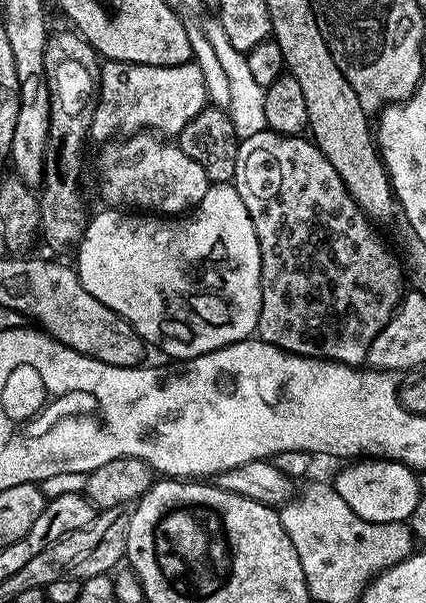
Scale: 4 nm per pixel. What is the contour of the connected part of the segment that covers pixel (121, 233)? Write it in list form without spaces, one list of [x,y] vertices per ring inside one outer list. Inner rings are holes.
[[[231,183],[210,184],[207,195],[188,215],[181,215],[174,219],[169,215],[146,215],[141,211],[126,211],[120,207],[102,208],[102,213],[97,213],[88,218],[81,240],[75,246],[77,261],[75,268],[77,277],[103,303],[103,307],[109,307],[111,311],[118,313],[141,336],[146,346],[162,349],[169,359],[188,359],[207,355],[216,349],[227,347],[231,343],[248,341],[257,332],[259,323],[259,311],[261,310],[261,252],[259,251],[259,239],[255,235],[255,227],[251,223],[251,215],[247,207],[243,207],[243,199],[239,199],[239,191]]]

